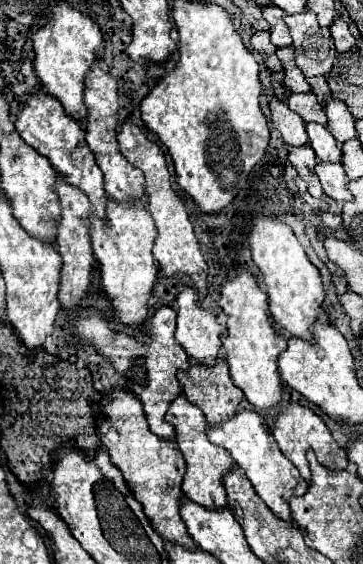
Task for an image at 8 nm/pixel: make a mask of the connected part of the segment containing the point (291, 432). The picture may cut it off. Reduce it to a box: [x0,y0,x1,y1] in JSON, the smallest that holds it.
[273,401,347,481]

